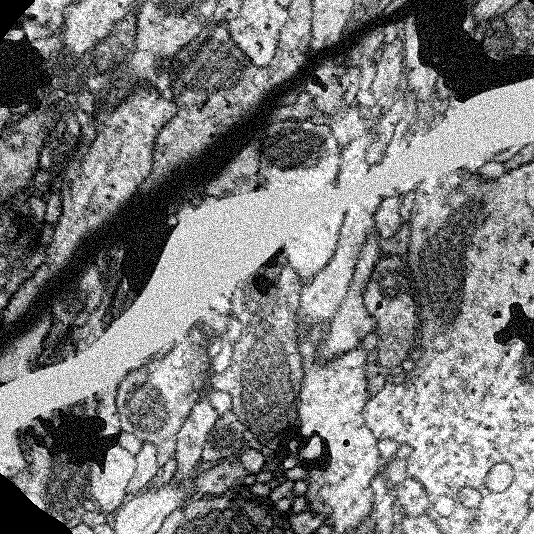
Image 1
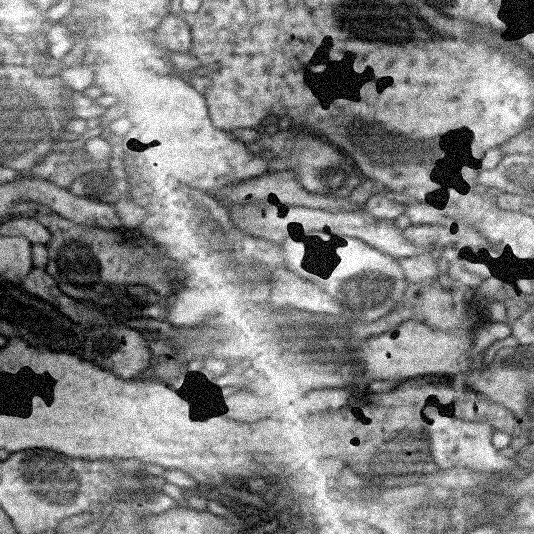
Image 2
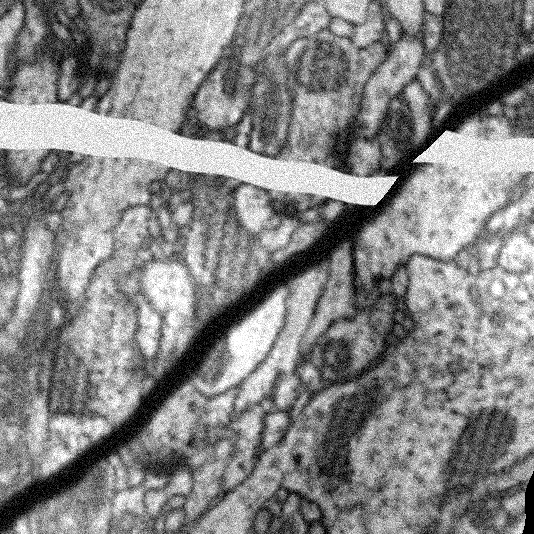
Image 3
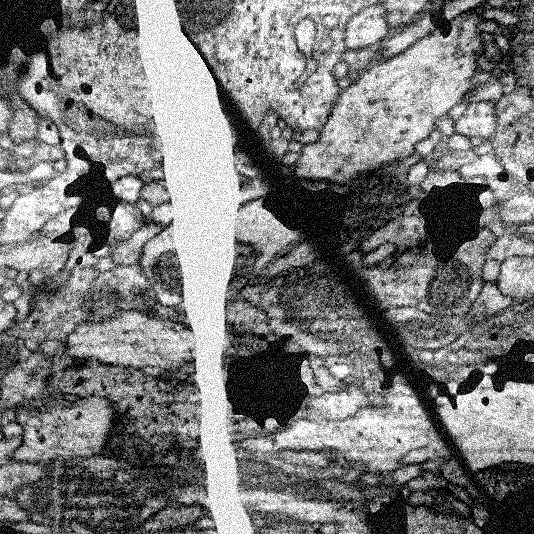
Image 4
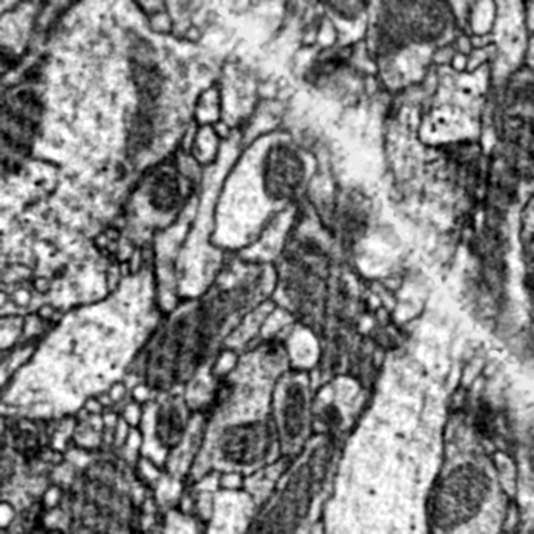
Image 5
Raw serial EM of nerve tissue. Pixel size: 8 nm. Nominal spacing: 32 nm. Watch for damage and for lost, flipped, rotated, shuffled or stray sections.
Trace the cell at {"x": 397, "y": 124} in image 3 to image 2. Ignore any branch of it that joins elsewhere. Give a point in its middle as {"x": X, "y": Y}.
{"x": 99, "y": 185}

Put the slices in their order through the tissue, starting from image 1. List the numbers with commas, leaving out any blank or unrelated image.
1, 2, 3, 5, 4

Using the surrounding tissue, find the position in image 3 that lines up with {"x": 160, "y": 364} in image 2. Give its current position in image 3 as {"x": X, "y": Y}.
{"x": 198, "y": 134}

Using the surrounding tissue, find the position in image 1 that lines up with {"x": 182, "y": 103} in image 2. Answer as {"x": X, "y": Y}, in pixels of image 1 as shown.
{"x": 360, "y": 451}

